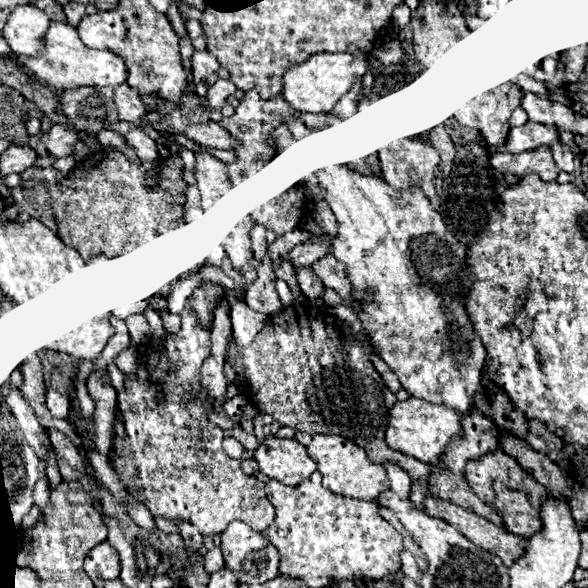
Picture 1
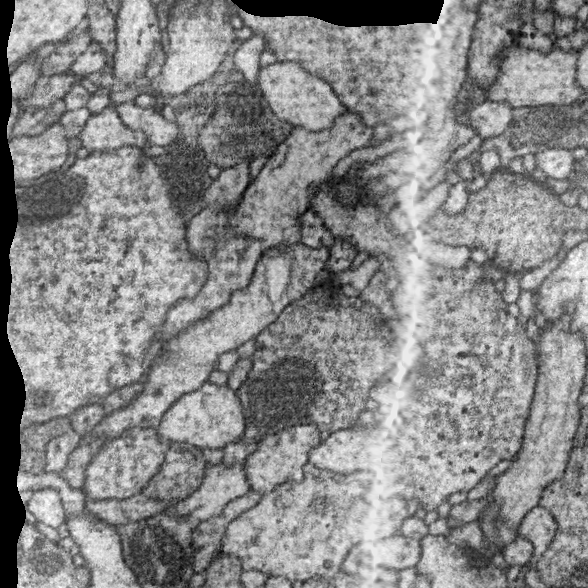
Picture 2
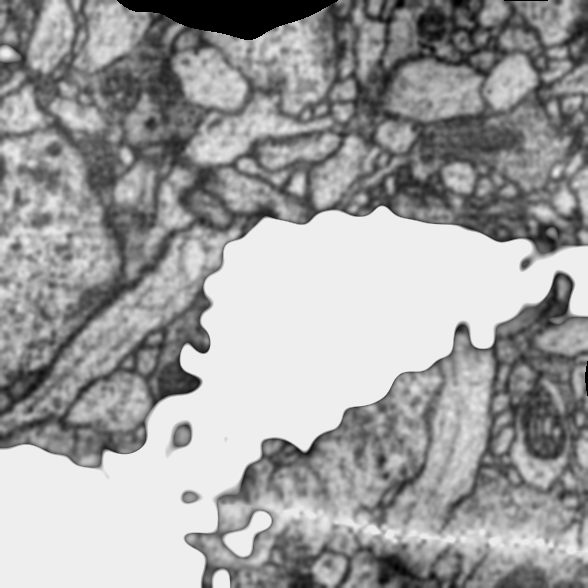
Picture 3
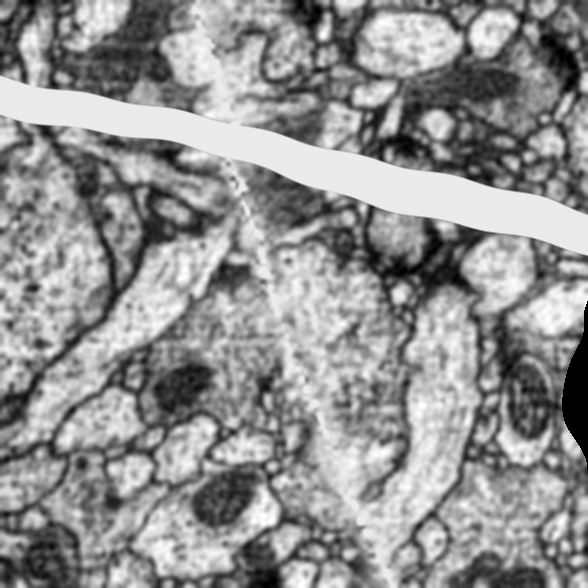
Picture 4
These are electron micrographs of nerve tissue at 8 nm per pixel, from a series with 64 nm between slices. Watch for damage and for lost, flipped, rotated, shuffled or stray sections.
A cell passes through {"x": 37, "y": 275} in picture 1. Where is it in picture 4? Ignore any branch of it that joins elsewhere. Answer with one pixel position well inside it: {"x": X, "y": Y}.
{"x": 502, "y": 265}

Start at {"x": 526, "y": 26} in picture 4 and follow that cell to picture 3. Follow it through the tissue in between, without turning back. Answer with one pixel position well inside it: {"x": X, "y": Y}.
{"x": 553, "y": 107}

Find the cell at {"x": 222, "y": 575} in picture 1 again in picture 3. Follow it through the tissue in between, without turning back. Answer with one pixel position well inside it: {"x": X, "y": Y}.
{"x": 328, "y": 571}

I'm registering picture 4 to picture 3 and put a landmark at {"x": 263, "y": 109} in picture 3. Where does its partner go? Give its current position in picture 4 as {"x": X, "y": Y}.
{"x": 243, "y": 73}

